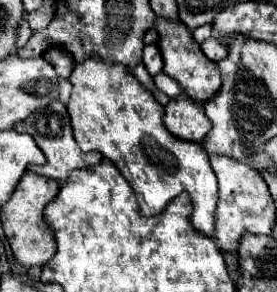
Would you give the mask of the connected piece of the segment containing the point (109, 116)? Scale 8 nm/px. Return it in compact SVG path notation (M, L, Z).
M95 57L77 63L69 81L73 93L67 111L77 145L85 153L99 151L121 171L137 197L139 213L143 217L157 215L159 205L167 205L173 197L187 191L193 205L189 217L193 229L209 239L217 239L215 211L219 189L209 155L201 143L175 139L163 125L163 107L131 73L125 73L125 67L101 63Z

